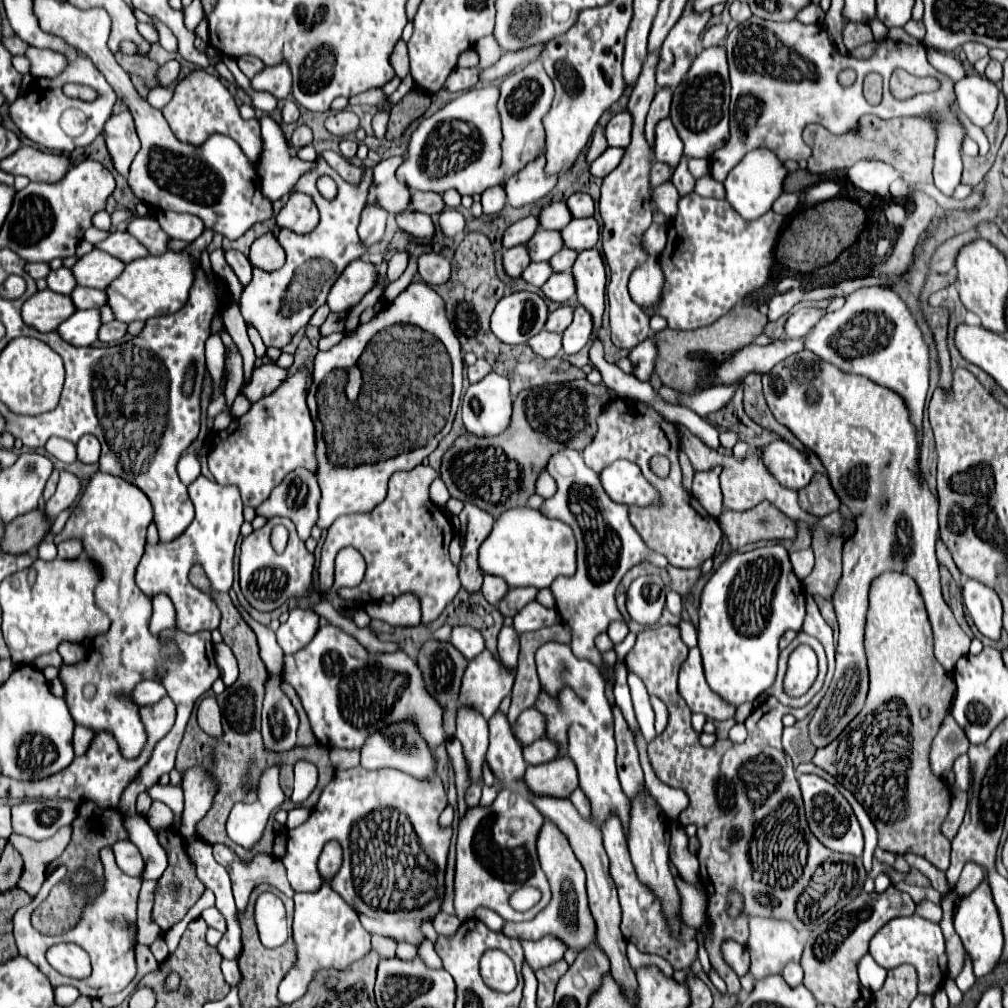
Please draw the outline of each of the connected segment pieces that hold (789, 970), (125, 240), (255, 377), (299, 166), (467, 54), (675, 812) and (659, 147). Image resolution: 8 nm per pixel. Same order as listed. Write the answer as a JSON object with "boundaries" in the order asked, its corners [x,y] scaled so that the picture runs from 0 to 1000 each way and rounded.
{"boundaries":[[[[782,955],[776,963],[776,969],[780,971],[780,975],[786,975],[786,979],[790,979],[790,977],[796,977],[798,963],[796,963],[794,955]]],[[[113,229],[107,237],[95,243],[101,249],[107,249],[109,253],[121,257],[123,261],[129,261],[133,257],[141,257],[147,253],[147,247],[133,235],[129,235],[125,229]]],[[[268,360],[268,362],[258,362],[252,366],[250,370],[250,378],[240,386],[240,390],[252,400],[252,398],[258,398],[262,392],[268,392],[272,390],[280,378],[286,374],[286,366],[280,366],[276,364],[274,360]]],[[[262,114],[258,118],[258,124],[262,150],[254,170],[260,178],[260,189],[264,189],[270,199],[276,199],[278,195],[290,191],[294,180],[308,168],[312,168],[313,160],[300,160],[296,156],[288,156],[280,130],[270,116]]],[[[464,49],[456,55],[454,66],[474,66],[474,53],[470,49]]],[[[635,723],[629,727],[629,735],[631,735],[633,747],[635,747],[635,759],[639,763],[639,773],[641,773],[641,781],[643,781],[645,789],[653,795],[653,799],[661,805],[661,809],[665,813],[673,813],[673,809],[683,801],[683,789],[675,783],[663,781],[661,777],[657,777],[653,773],[653,769],[647,763],[645,751],[643,751],[643,737]]],[[[657,118],[651,124],[649,154],[653,160],[665,162],[665,164],[673,164],[677,156],[677,140],[673,138],[673,132],[669,130],[669,124],[665,118]]]]}

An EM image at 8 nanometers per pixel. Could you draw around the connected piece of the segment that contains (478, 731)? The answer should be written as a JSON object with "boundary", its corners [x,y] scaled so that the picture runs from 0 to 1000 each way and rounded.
{"boundary":[[[456,699],[452,731],[460,741],[460,749],[466,759],[468,777],[474,775],[478,769],[478,757],[484,745],[484,729],[486,729],[484,715],[478,711],[478,707],[466,699]]]}

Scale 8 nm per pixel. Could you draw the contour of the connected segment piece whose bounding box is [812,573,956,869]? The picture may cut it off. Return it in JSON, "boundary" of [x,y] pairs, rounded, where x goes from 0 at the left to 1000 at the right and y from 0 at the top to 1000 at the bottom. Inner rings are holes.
{"boundary":[[[879,568],[867,576],[867,582],[863,584],[863,610],[859,618],[859,648],[863,654],[863,686],[857,705],[831,731],[833,739],[819,739],[812,743],[806,757],[825,767],[831,777],[845,785],[847,791],[855,797],[867,820],[871,822],[871,840],[895,848],[911,846],[925,854],[929,860],[938,862],[942,858],[942,832],[935,828],[933,820],[940,811],[944,785],[937,773],[929,771],[923,763],[923,739],[933,723],[938,705],[944,699],[948,678],[927,652],[925,620],[921,616],[913,584],[903,570]],[[919,699],[923,703],[923,711],[917,713],[913,711],[913,703]]]}

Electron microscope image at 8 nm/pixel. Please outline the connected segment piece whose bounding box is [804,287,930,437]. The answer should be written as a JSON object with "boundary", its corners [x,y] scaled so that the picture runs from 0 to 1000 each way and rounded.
{"boundary":[[[855,285],[839,293],[837,305],[821,311],[800,332],[798,346],[804,346],[839,370],[857,372],[895,392],[911,424],[911,434],[915,434],[915,406],[923,382],[923,344],[901,303],[887,289]]]}

